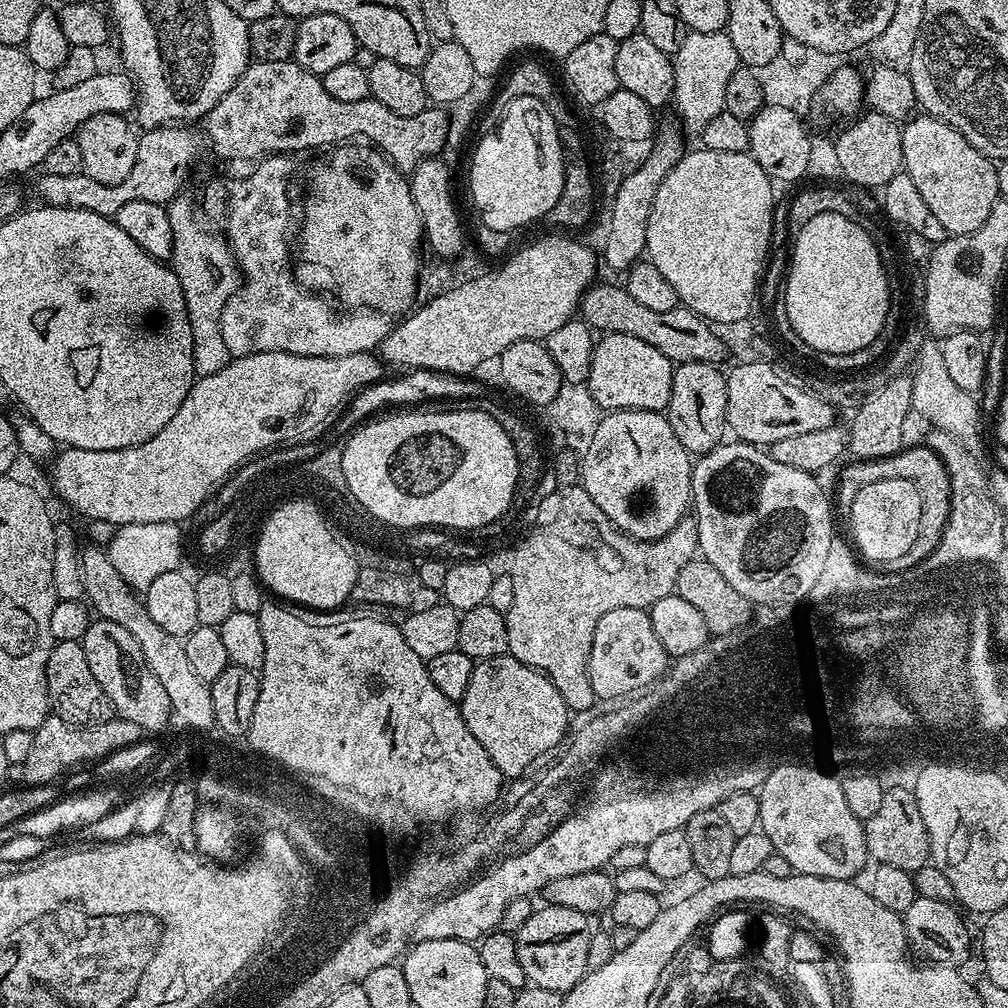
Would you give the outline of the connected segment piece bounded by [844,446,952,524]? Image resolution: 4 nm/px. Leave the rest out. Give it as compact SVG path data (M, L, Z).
M904 446L892 456L878 457L875 460L853 459L844 468L844 480L851 486L869 484L879 480L909 480L918 490L924 513L924 524L940 524L940 520L948 520L948 511L952 501L950 490L950 478L942 458L933 448L921 446L921 448L909 448Z

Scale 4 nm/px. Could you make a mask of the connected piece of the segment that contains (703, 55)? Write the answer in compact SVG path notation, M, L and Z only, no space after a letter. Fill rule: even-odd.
M727 31L711 32L710 34L688 32L682 42L682 46L678 46L678 50L672 56L672 65L674 66L672 100L674 105L676 104L677 114L680 115L678 117L679 123L685 133L703 133L706 122L710 122L710 118L714 118L719 112L724 111L726 85L730 82L730 77L734 74L734 70L741 67L738 50L734 50L734 42L730 42Z

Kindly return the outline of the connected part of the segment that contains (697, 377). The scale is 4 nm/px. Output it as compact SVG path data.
M686 362L677 364L672 370L670 386L670 402L666 415L674 434L678 434L678 442L682 442L689 454L703 454L711 448L717 448L725 439L728 428L726 414L725 373L715 364L706 362Z

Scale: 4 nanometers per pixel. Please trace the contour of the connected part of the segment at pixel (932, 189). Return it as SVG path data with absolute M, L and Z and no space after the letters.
M913 115L902 128L902 150L903 171L910 174L926 206L930 206L949 234L970 234L990 218L990 210L994 210L996 201L1001 199L997 165L974 150L958 130L933 116Z

